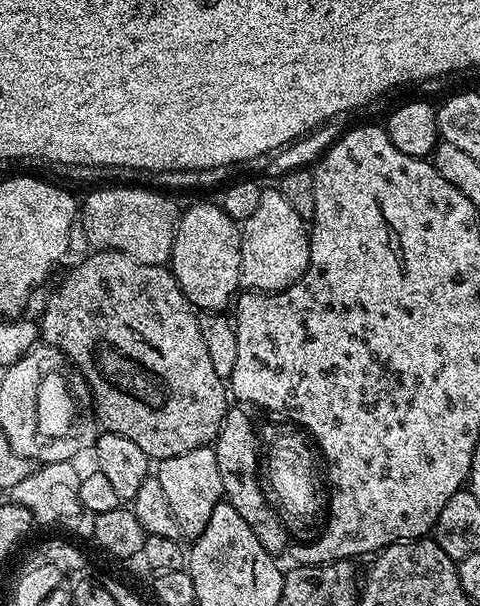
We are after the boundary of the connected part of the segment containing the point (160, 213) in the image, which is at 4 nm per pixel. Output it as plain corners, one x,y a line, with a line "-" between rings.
102,187
81,200
80,231
82,227
91,248
119,251
144,265
169,264
180,207
166,196
169,194
147,187

